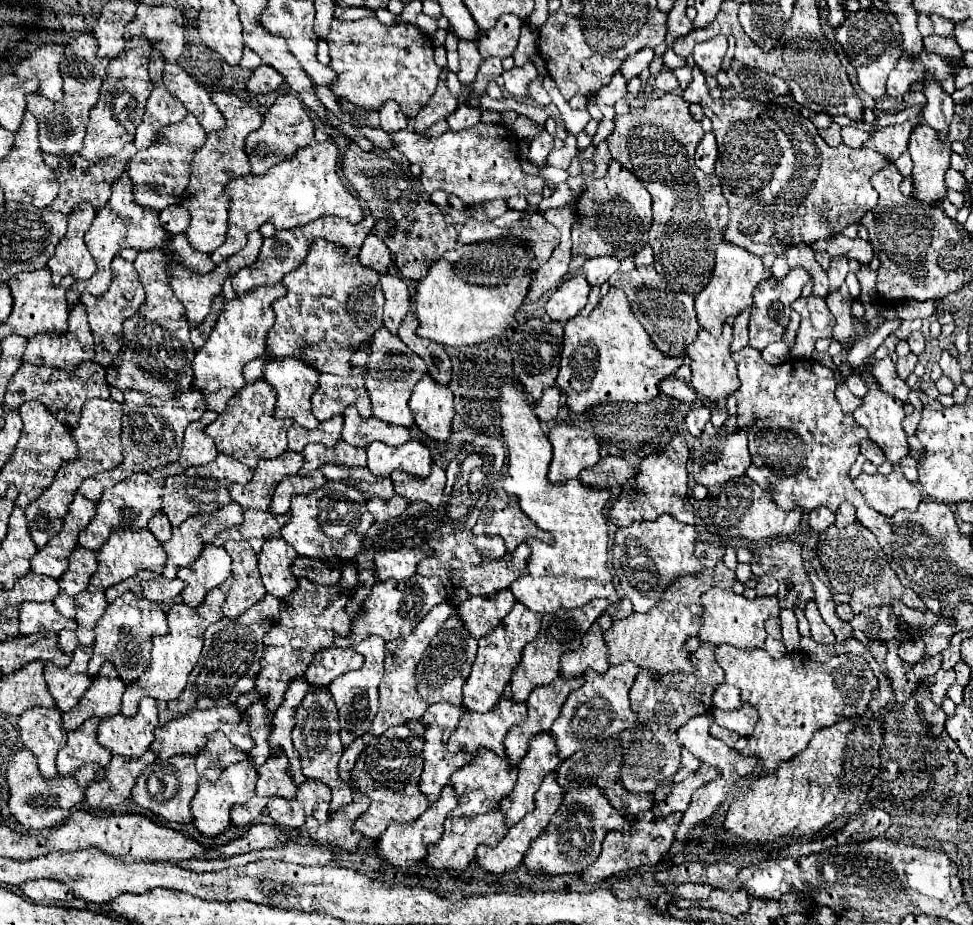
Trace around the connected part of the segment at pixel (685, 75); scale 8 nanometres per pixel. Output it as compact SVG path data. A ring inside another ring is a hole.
M692 56L688 57L685 67L676 68L673 70L675 76L677 77L680 88L685 89L689 83L692 81L692 71L695 65Z

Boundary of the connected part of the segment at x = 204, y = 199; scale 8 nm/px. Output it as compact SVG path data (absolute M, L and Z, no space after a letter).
M209 93L209 95L213 99L213 103L219 105L227 125L215 133L209 133L205 145L199 149L199 153L195 153L195 161L191 161L189 185L187 185L185 195L179 201L183 207L187 207L187 211L191 215L191 225L185 233L191 241L191 245L205 253L213 253L225 241L229 199L225 197L223 189L225 189L227 181L251 173L243 145L245 145L245 137L251 131L259 129L259 125L263 121L263 115L259 113L259 109L265 109L265 107L257 107L259 103L247 103L231 93Z

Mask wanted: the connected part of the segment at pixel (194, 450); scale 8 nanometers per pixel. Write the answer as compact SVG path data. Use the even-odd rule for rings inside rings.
M205 411L199 421L187 425L179 461L171 463L171 465L165 465L165 467L159 467L159 469L151 469L151 471L147 471L147 473L149 473L151 477L155 477L155 479L165 479L165 477L169 477L169 475L177 475L177 473L185 471L187 467L207 465L207 463L215 461L217 449L215 449L215 443L211 441L211 437L205 435L205 427L207 427L209 423L213 423L217 417L219 417L219 413L215 413L215 411Z

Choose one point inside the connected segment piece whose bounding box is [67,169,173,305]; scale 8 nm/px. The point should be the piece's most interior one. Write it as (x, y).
(121, 223)

